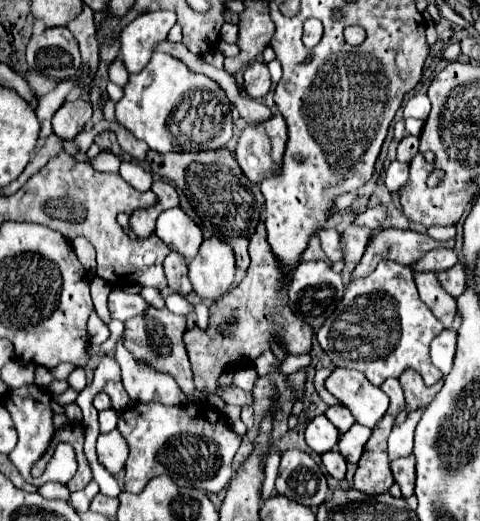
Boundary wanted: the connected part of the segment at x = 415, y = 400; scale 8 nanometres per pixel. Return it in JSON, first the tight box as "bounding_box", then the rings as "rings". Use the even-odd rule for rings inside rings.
{"bounding_box":[395,369,443,425],"rings":[[[411,369],[405,371],[401,377],[399,377],[401,385],[403,385],[403,391],[405,391],[405,401],[407,401],[407,407],[403,409],[403,413],[395,419],[395,425],[401,425],[401,419],[405,419],[405,415],[409,415],[409,411],[415,411],[419,407],[425,407],[431,399],[435,399],[437,391],[443,386],[443,379],[438,381],[432,387],[425,386],[423,379],[419,373],[413,373]]]}

